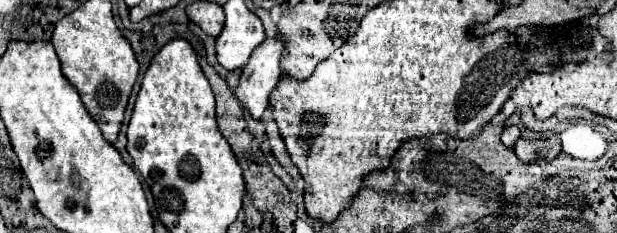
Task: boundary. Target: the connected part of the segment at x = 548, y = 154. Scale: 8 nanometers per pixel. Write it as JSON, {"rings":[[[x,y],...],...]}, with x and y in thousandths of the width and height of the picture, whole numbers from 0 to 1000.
{"rings":[[[895,584],[888,601],[849,601],[843,592],[833,652],[846,695],[865,695],[865,687],[885,687],[895,695],[908,661],[908,592]]]}

